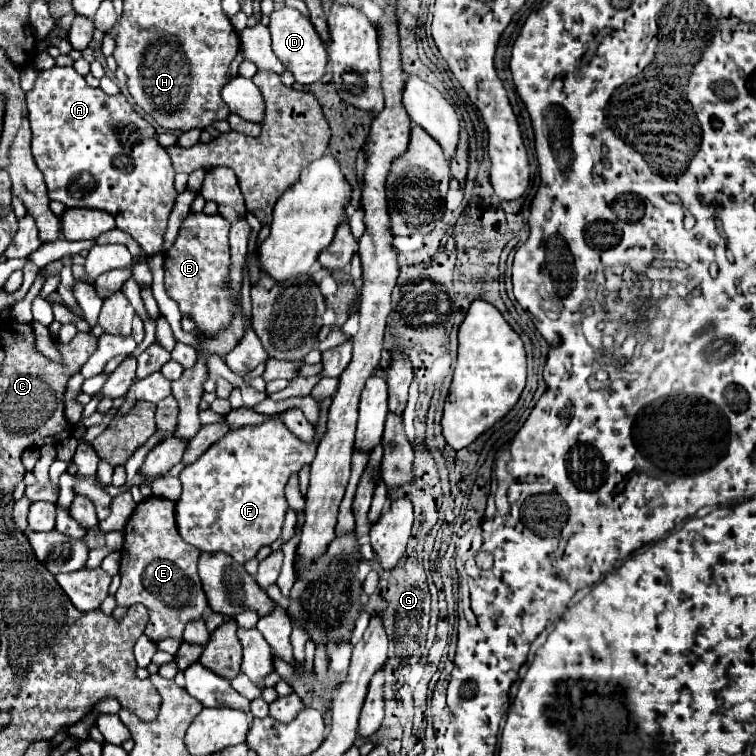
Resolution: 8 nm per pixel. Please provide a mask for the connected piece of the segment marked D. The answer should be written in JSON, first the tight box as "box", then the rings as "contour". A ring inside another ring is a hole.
{"box":[269,7,327,85],"contour":[[[283,7],[279,11],[273,11],[269,31],[273,37],[273,53],[285,65],[285,69],[289,69],[293,73],[297,83],[309,85],[323,77],[325,65],[327,65],[327,49],[325,49],[325,43],[319,39],[309,17],[301,15],[297,9]]]}

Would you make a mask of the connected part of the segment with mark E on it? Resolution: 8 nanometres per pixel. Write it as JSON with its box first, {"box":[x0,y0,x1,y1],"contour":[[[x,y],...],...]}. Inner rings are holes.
{"box":[115,496,207,643],"contour":[[[151,496],[145,501],[141,501],[135,507],[135,513],[129,517],[127,525],[125,525],[125,541],[123,541],[123,551],[121,551],[121,587],[115,593],[117,603],[119,605],[135,605],[135,603],[143,603],[149,611],[149,625],[147,625],[147,637],[155,643],[167,639],[167,637],[181,637],[185,623],[189,623],[191,619],[197,619],[205,613],[207,609],[207,599],[205,593],[201,589],[201,581],[197,575],[197,559],[199,559],[199,551],[193,549],[191,545],[187,545],[179,531],[177,531],[177,523],[175,523],[175,503],[171,499],[163,497]]]}

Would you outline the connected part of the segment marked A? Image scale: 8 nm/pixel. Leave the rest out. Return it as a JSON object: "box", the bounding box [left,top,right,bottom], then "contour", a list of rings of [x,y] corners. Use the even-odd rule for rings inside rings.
{"box":[27,67,177,253],"contour":[[[53,67],[39,71],[33,89],[27,91],[27,117],[33,131],[31,151],[43,173],[49,199],[61,201],[69,209],[89,207],[109,211],[117,219],[117,227],[127,231],[145,253],[159,253],[169,213],[177,199],[173,187],[175,171],[167,151],[157,143],[155,129],[131,109],[127,97],[123,93],[107,95],[101,89],[89,87],[85,77],[73,67]]]}

